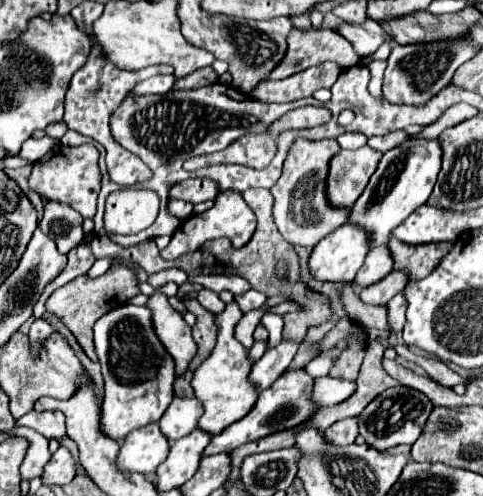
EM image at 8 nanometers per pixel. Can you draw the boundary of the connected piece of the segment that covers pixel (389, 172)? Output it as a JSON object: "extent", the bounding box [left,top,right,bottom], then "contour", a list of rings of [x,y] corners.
{"extent":[348,140,442,248],"contour":[[[408,140],[382,156],[366,190],[350,208],[348,216],[348,224],[358,226],[368,234],[370,248],[388,244],[392,230],[400,226],[416,208],[426,204],[440,172],[440,156],[442,150],[438,140]]]}

